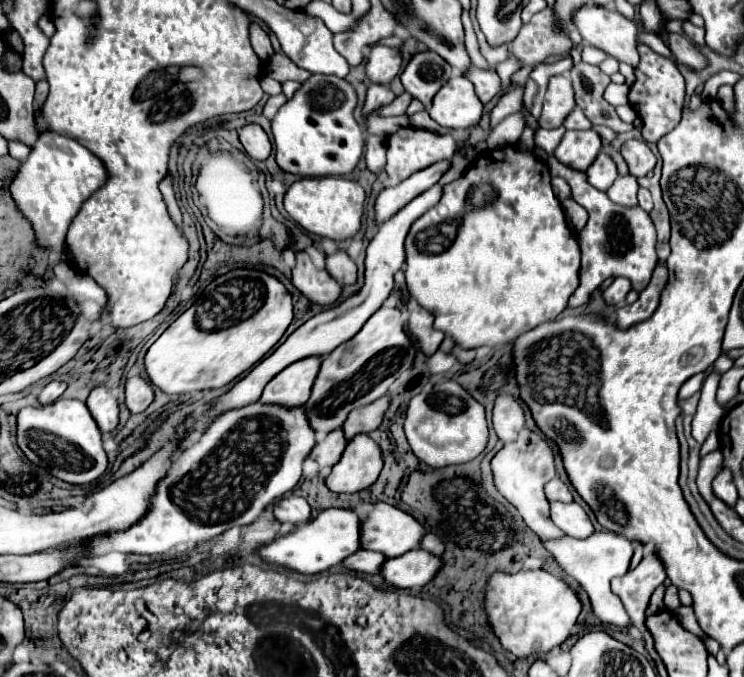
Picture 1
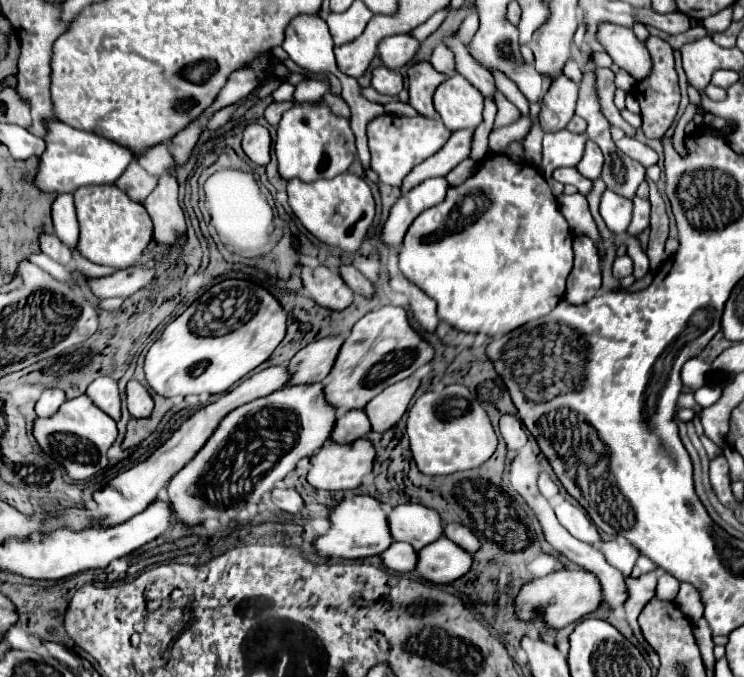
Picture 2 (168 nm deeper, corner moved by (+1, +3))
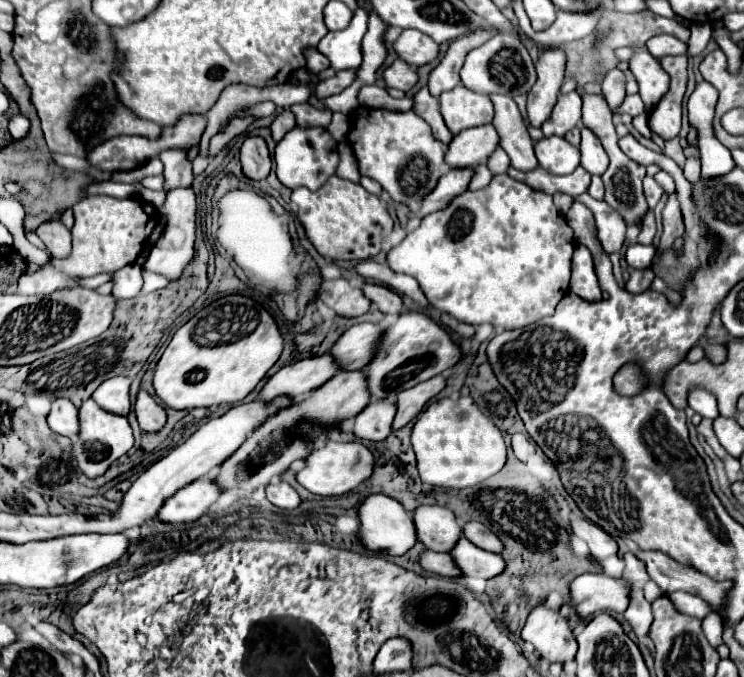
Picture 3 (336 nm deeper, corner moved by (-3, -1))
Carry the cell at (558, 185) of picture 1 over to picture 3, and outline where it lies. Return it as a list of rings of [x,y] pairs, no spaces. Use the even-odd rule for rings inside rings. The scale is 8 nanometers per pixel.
[[[581,194],[575,200],[581,200],[583,204],[587,204],[591,208],[591,212],[595,216],[597,230],[599,230],[599,240],[601,240],[601,246],[605,248],[605,252],[607,254],[619,252],[623,242],[625,242],[625,230],[627,230],[619,212],[613,210],[605,202],[599,202],[599,200],[591,198],[589,194]]]

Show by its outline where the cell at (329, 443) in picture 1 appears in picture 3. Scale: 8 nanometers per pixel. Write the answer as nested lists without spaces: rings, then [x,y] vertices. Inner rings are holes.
[[[385,398],[385,400],[371,400],[369,406],[355,416],[355,428],[353,434],[361,440],[385,440],[391,432],[393,418],[397,414],[397,400]]]

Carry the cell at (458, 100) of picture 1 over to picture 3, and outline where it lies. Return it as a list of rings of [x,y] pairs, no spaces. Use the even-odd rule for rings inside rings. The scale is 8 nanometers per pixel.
[[[463,86],[443,92],[439,96],[439,106],[445,124],[453,134],[471,126],[489,124],[493,120],[493,104],[489,96],[471,92]]]

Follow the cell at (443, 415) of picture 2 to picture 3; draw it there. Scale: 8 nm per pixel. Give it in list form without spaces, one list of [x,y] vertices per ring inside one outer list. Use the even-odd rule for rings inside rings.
[[[461,396],[459,400],[443,398],[431,402],[415,422],[411,442],[417,454],[421,480],[441,488],[471,488],[473,484],[481,484],[483,480],[501,472],[507,462],[507,448],[499,428],[469,396]]]

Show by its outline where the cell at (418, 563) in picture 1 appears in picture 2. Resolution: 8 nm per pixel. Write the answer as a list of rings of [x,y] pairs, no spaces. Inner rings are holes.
[[[441,536],[417,552],[415,574],[431,584],[449,584],[471,568],[471,554]]]

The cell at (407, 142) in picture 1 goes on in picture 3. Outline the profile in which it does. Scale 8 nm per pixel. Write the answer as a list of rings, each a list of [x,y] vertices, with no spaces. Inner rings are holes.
[[[359,106],[349,116],[347,140],[357,158],[359,174],[377,180],[395,202],[407,206],[419,204],[449,170],[445,164],[445,144],[433,138],[429,124],[413,110],[395,112]]]

